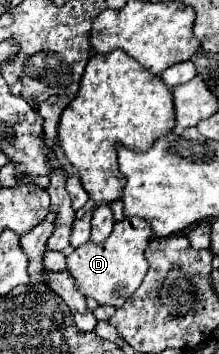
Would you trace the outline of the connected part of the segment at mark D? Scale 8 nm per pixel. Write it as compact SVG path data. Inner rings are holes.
M124 218L122 222L114 224L112 234L100 242L86 242L80 248L76 248L66 258L66 270L74 278L78 292L82 292L86 298L94 298L98 304L108 304L120 308L132 292L142 282L148 262L144 258L144 250L150 242L152 228L142 218Z

